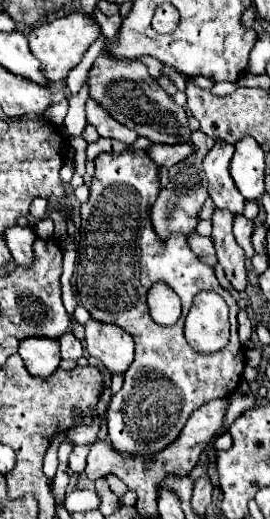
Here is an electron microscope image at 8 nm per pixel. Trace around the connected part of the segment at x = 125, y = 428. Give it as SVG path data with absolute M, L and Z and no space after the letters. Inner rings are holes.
M125 150L121 154L103 152L95 160L95 176L91 184L91 196L81 206L81 238L79 238L79 260L77 260L77 294L79 304L83 304L91 318L105 324L115 324L129 332L135 340L135 360L125 372L123 388L113 394L111 404L107 408L107 426L109 440L119 450L119 454L157 454L181 434L189 414L199 406L229 396L237 390L241 382L241 374L245 368L243 346L237 338L237 302L233 296L219 284L213 266L199 262L193 250L187 244L187 236L171 234L167 242L161 242L155 234L149 218L149 210L161 190L159 184L159 166L149 158L147 150ZM163 280L179 294L183 304L183 314L175 326L159 326L149 316L149 308L145 302L147 290L153 282ZM199 290L213 290L225 298L231 308L231 340L217 354L195 354L183 336L185 314L191 308L191 300Z

